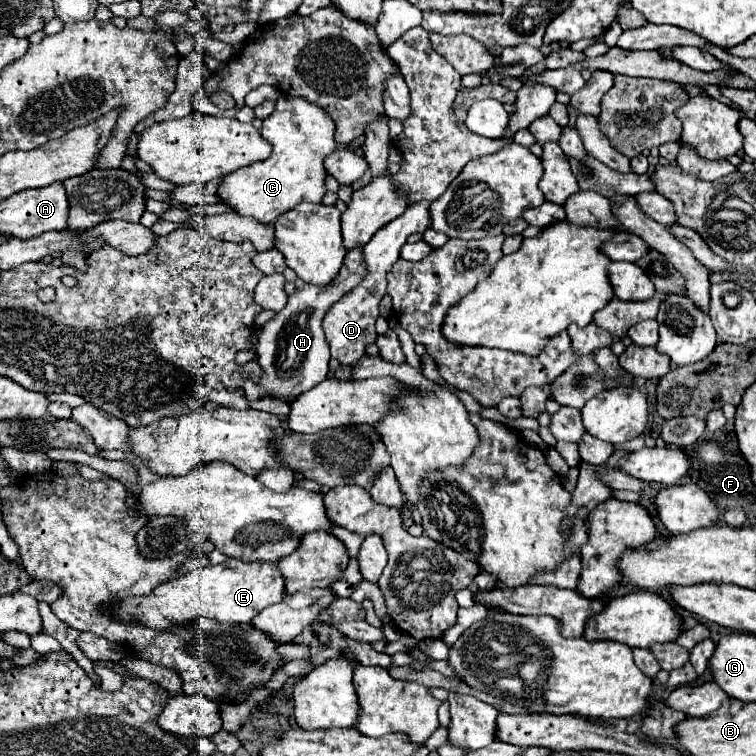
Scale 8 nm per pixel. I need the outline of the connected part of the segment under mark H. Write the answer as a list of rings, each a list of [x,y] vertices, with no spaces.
[[[363,246],[351,248],[347,252],[347,258],[343,260],[343,266],[333,286],[325,290],[313,290],[313,286],[303,286],[301,290],[291,294],[287,306],[261,328],[257,358],[263,368],[263,378],[259,380],[259,384],[269,390],[269,396],[273,398],[297,396],[301,392],[311,390],[313,386],[317,386],[327,378],[329,372],[327,364],[331,356],[327,340],[323,336],[323,326],[321,326],[323,316],[327,314],[327,308],[331,308],[331,304],[335,304],[359,282],[363,282],[365,276],[367,276],[367,264],[363,264]]]

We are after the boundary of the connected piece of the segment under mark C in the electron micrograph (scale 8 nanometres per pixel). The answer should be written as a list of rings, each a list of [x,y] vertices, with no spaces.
[[[279,96],[273,114],[263,120],[261,136],[273,144],[273,154],[263,162],[255,162],[247,168],[239,168],[239,170],[231,172],[219,186],[221,200],[225,204],[233,206],[237,214],[251,216],[263,224],[273,224],[277,220],[277,216],[295,208],[301,202],[319,204],[327,192],[327,188],[325,188],[327,172],[325,172],[323,160],[327,154],[331,154],[337,148],[335,124],[327,116],[327,112],[323,112],[323,108],[319,108],[317,104],[311,104],[309,100],[303,100],[299,96]]]

